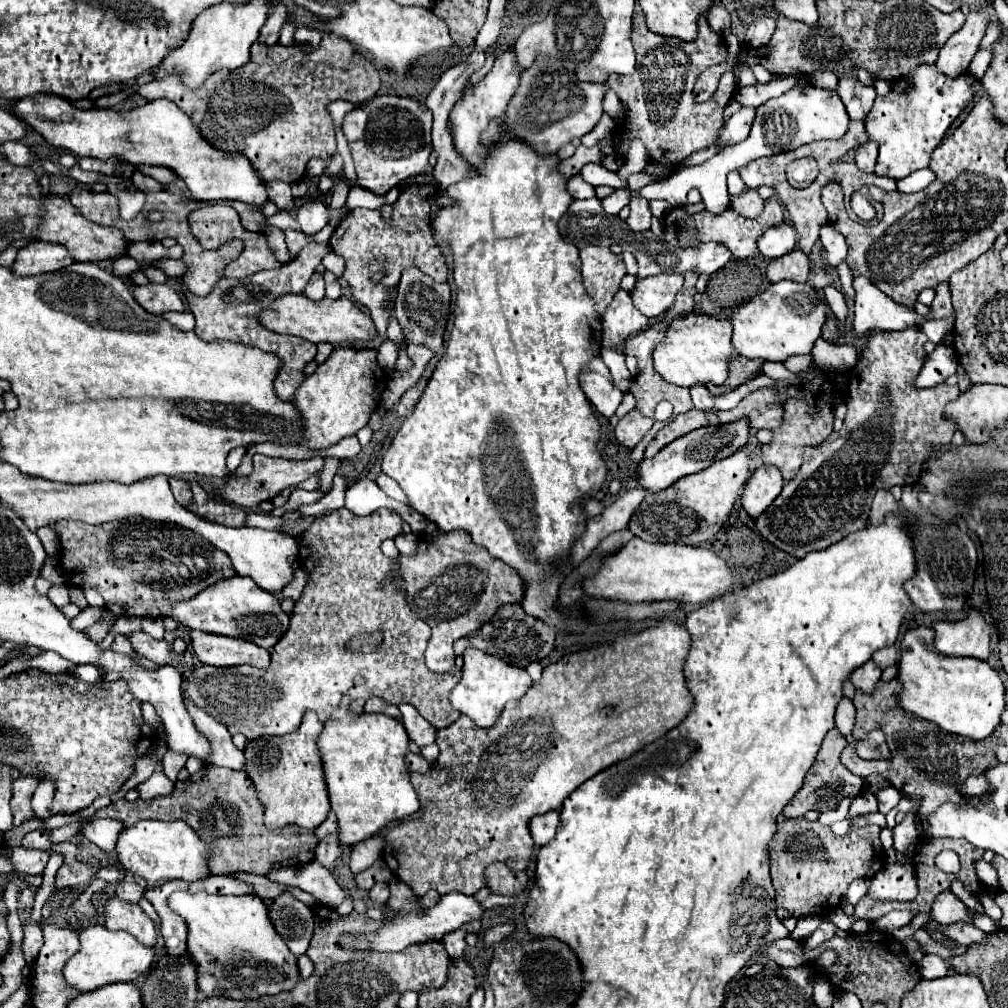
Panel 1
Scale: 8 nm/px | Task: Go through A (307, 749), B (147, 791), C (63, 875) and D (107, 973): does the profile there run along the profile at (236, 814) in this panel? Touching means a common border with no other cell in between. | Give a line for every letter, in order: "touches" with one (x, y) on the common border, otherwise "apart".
A: touches (264, 810)
B: touches (159, 795)
C: touches (65, 841)
D: apart

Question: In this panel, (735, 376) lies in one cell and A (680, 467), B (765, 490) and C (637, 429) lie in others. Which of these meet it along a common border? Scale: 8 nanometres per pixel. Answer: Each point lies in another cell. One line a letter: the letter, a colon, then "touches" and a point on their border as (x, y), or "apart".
A: apart
B: apart
C: apart

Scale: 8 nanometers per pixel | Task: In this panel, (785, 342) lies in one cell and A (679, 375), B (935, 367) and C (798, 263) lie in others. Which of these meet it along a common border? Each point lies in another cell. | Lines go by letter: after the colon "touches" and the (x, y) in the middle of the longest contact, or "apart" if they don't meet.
A: touches (731, 337)
B: apart
C: touches (789, 280)

